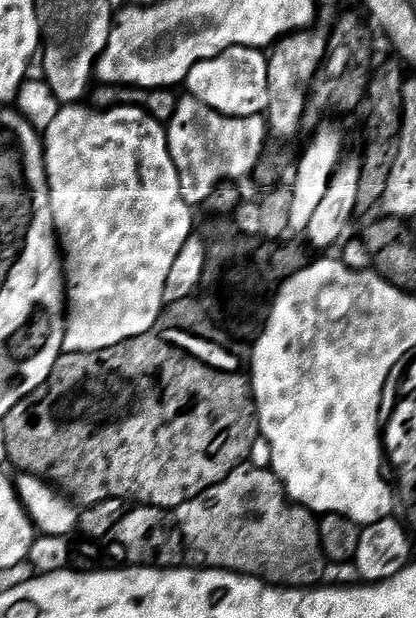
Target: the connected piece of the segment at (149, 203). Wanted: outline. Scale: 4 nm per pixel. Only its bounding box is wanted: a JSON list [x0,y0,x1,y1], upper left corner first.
[44,105,196,353]

